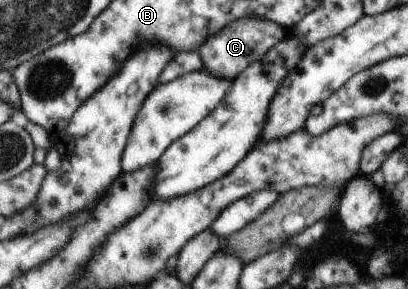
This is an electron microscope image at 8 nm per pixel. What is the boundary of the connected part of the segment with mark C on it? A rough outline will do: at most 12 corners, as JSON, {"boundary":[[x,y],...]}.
{"boundary":[[241,18],[197,50],[204,70],[234,81],[283,41],[278,23]]}

